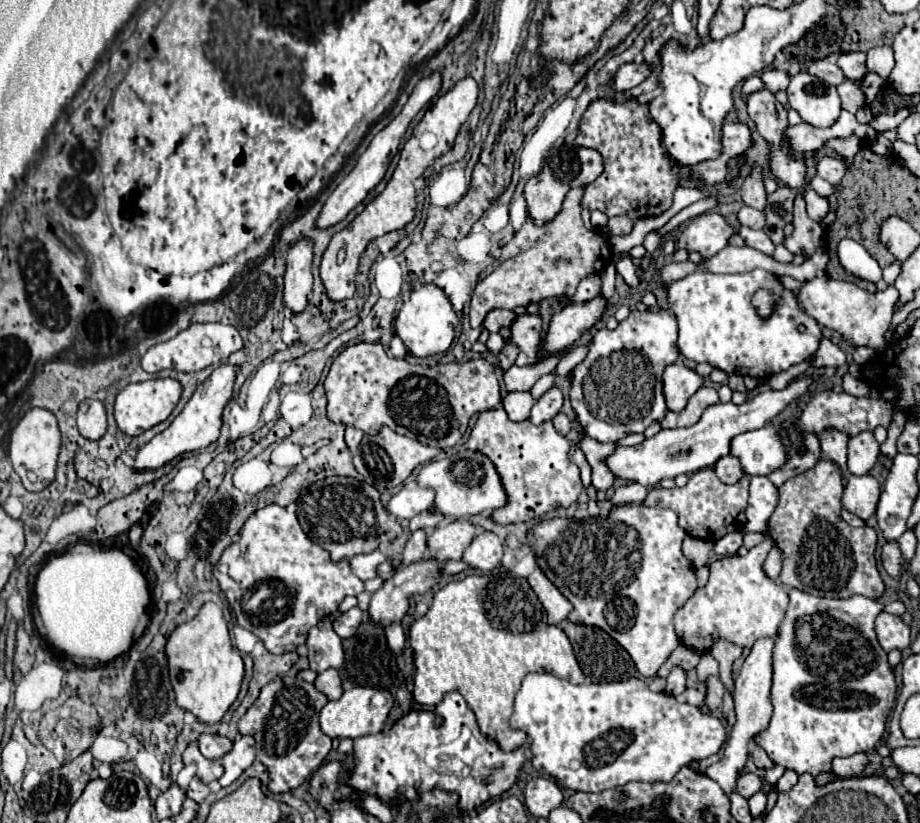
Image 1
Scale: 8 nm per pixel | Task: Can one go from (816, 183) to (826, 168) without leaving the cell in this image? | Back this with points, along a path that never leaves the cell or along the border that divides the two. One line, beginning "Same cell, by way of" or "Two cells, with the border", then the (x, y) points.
Two cells, with the border (816, 175), (820, 176), (821, 178), (824, 178), (825, 180), (827, 180), (827, 182), (830, 182), (834, 187), (837, 187)

